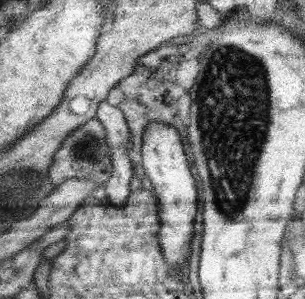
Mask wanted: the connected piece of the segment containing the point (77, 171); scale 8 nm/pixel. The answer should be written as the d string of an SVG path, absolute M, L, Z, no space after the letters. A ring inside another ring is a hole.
M98 119L90 120L82 128L78 128L70 138L65 140L65 145L57 153L53 167L50 168L50 176L56 188L66 183L70 178L86 178L88 181L96 181L106 187L112 178L114 160L110 152L110 141L104 124Z

